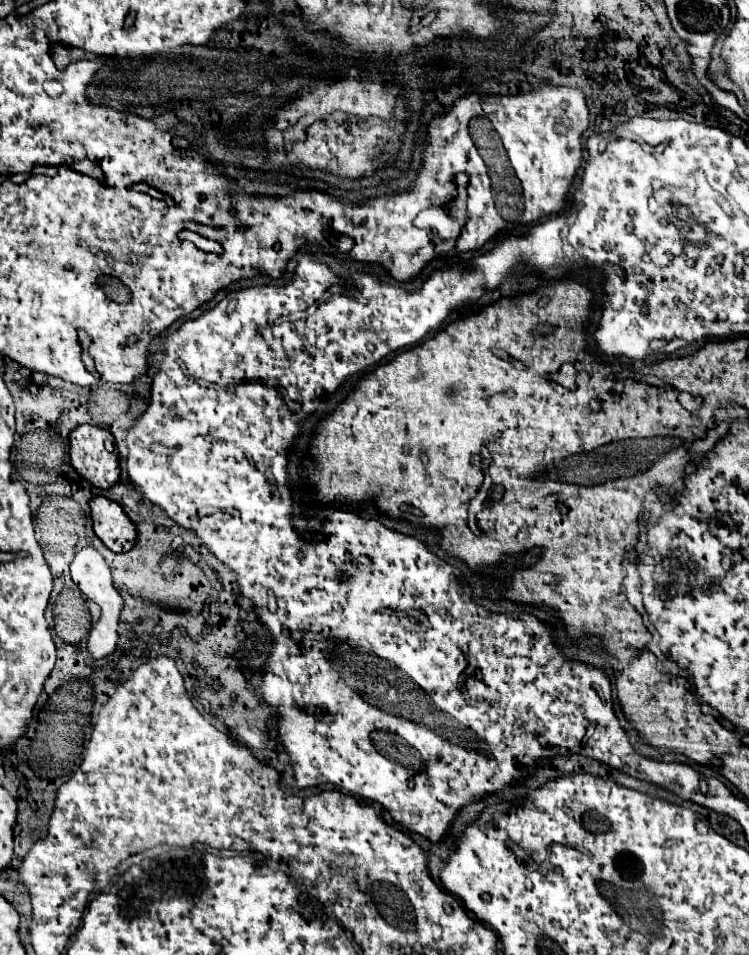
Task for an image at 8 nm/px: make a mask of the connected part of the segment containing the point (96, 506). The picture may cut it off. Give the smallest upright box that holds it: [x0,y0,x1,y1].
[91,496,137,552]

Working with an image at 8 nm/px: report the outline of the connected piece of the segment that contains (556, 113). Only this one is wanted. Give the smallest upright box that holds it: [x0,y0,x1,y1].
[491,82,587,224]

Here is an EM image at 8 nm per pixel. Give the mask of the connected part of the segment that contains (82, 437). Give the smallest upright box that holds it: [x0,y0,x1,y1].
[69,424,119,488]

